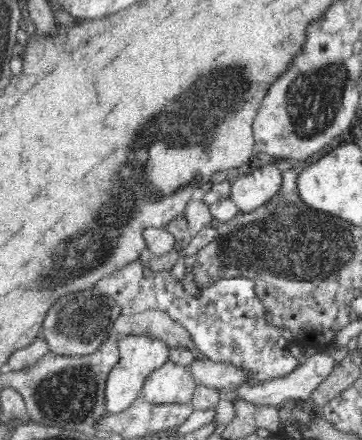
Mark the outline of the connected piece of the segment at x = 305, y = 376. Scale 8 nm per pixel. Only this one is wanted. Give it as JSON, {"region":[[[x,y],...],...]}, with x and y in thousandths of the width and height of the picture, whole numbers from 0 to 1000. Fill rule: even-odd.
{"region":[[[890,791],[890,798],[845,811],[820,841],[798,855],[754,868],[715,873],[704,882],[663,875],[660,898],[699,909],[707,918],[773,923],[790,911],[840,907],[865,891],[895,859],[920,841],[956,793]]]}

